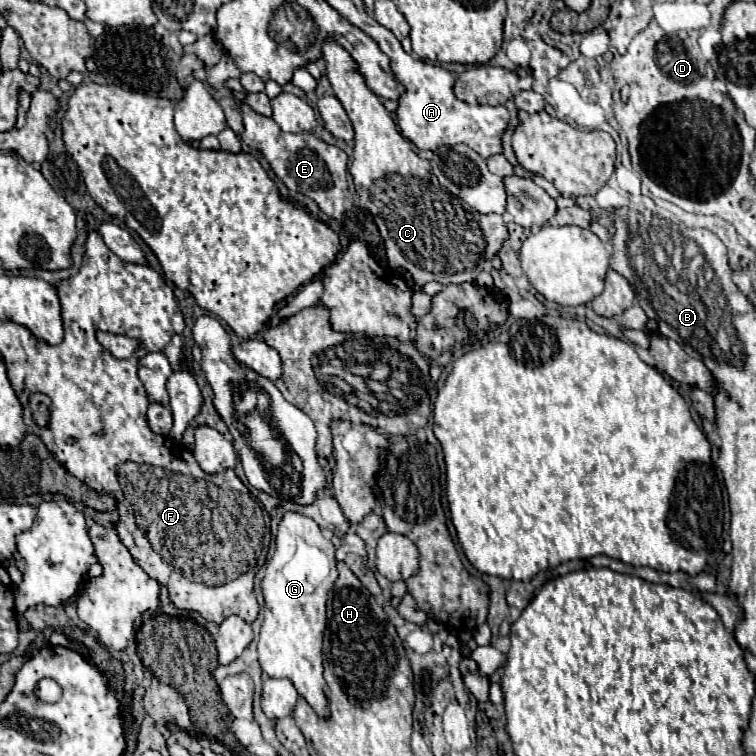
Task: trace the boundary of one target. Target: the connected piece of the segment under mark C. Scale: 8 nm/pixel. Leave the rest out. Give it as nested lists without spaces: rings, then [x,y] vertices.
[[[326,41],[322,47],[322,55],[326,61],[328,69],[328,79],[334,87],[334,95],[340,99],[342,107],[346,109],[354,131],[356,131],[356,145],[354,145],[354,161],[350,167],[350,173],[354,177],[356,193],[360,199],[360,207],[366,209],[384,241],[384,249],[388,255],[388,263],[392,267],[404,267],[412,279],[416,281],[416,287],[422,287],[428,281],[436,281],[440,285],[450,285],[450,283],[466,283],[466,281],[476,281],[480,269],[480,263],[486,259],[492,259],[500,251],[504,241],[509,237],[508,230],[503,221],[502,215],[476,215],[476,223],[472,225],[462,225],[460,219],[456,217],[454,207],[450,205],[450,193],[436,183],[432,185],[432,175],[430,175],[430,163],[426,159],[420,159],[414,153],[412,143],[402,137],[398,131],[392,113],[382,105],[380,97],[376,97],[364,83],[362,75],[356,71],[358,65],[350,57],[348,51],[344,51],[340,45],[334,41]]]

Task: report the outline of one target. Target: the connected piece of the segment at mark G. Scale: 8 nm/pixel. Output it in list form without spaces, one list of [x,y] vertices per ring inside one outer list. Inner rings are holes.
[[[286,513],[278,525],[276,551],[262,579],[266,613],[258,639],[258,663],[268,677],[290,679],[298,695],[308,701],[320,719],[328,719],[326,681],[322,677],[322,639],[326,605],[338,577],[332,541],[320,527],[300,515]]]

